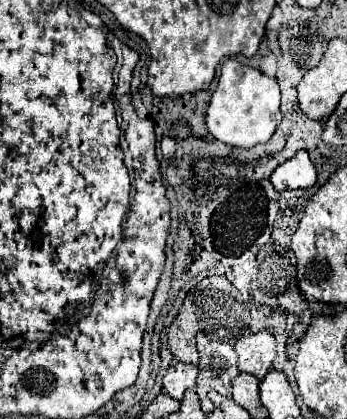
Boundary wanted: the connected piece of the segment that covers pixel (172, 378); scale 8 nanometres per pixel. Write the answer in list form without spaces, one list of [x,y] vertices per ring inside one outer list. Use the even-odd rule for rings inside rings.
[[[176,363],[176,365],[168,367],[168,371],[162,379],[162,385],[172,399],[180,401],[184,397],[184,391],[196,385],[196,377],[198,377],[198,365]]]

